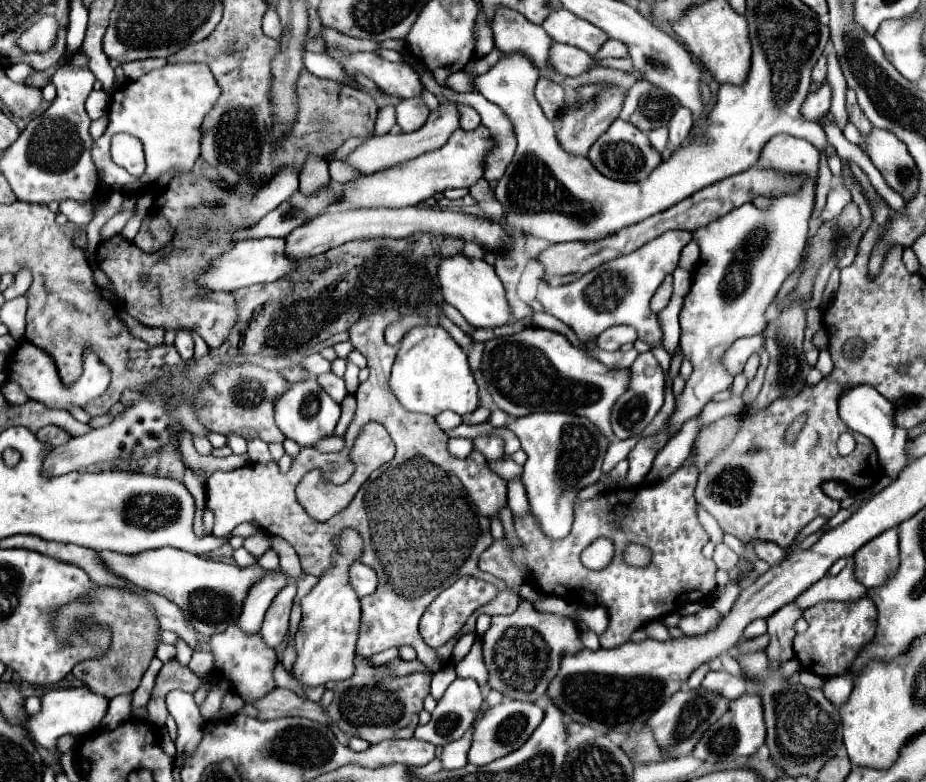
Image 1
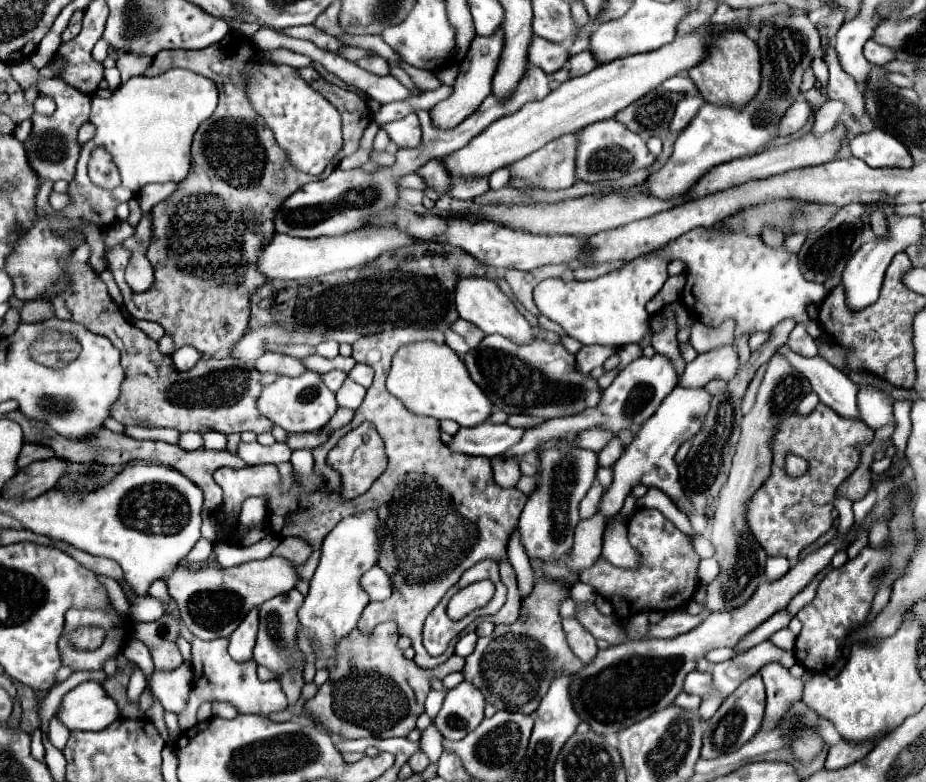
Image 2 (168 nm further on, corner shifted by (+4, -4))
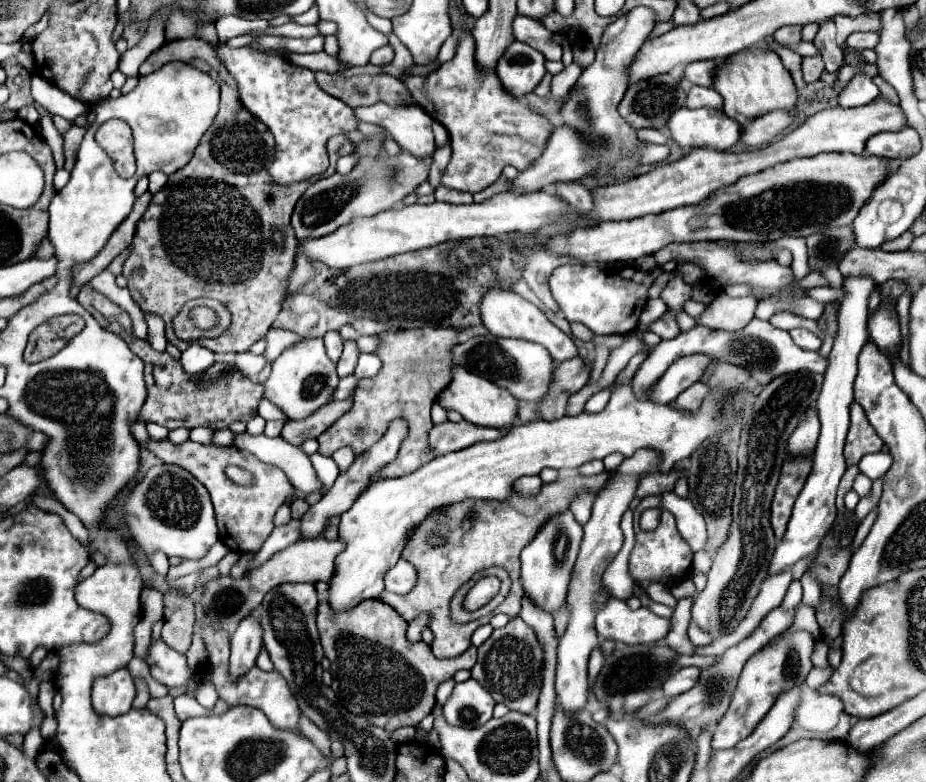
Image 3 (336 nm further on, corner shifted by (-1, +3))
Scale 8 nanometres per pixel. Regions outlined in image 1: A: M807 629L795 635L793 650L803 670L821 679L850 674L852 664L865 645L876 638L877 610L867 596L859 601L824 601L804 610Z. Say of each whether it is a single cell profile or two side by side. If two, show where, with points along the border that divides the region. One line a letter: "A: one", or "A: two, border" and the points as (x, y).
A: one

